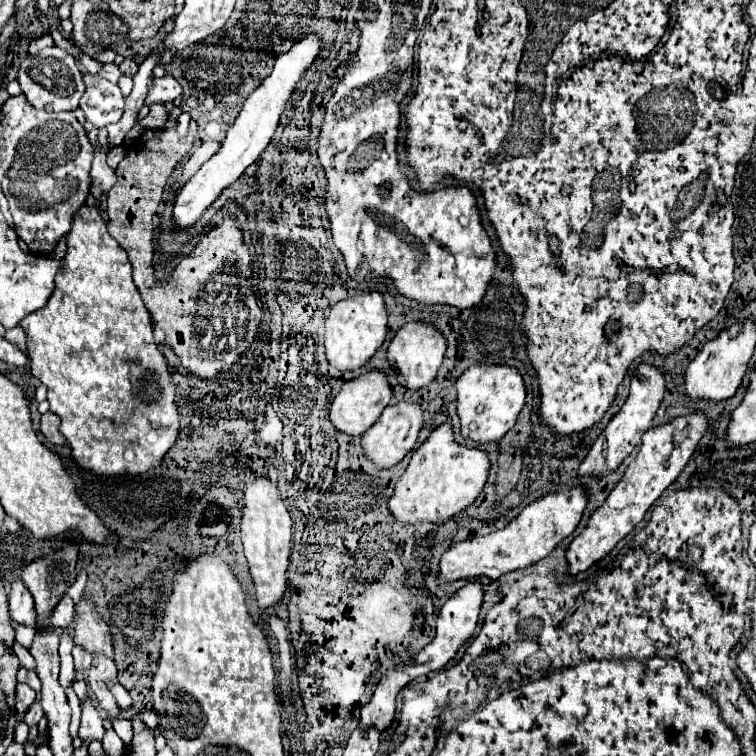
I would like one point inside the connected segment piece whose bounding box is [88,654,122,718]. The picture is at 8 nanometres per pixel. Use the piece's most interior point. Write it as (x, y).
(103, 668)

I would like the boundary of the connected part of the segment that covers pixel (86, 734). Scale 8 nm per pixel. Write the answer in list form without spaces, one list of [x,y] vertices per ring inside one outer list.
[[[86,696],[84,704],[82,704],[82,722],[80,722],[80,732],[78,736],[82,740],[102,740],[104,736],[104,726],[102,726],[102,716],[100,712],[94,708],[90,696]]]

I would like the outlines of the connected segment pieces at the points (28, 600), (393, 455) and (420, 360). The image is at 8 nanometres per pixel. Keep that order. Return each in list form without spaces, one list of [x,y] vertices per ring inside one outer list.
[[[22,580],[12,582],[12,590],[10,590],[10,614],[12,614],[12,618],[16,622],[20,622],[24,626],[36,628],[36,610],[34,610],[32,594],[24,586]]]
[[[398,402],[398,404],[386,406],[386,410],[378,418],[378,422],[368,432],[364,432],[364,436],[362,436],[364,456],[370,458],[378,470],[392,468],[412,450],[412,446],[416,444],[420,428],[422,428],[422,408],[418,404]]]
[[[410,322],[404,328],[400,328],[392,338],[388,346],[388,364],[398,376],[402,376],[402,384],[406,390],[420,390],[426,388],[436,378],[444,352],[446,352],[446,340],[436,328],[432,328],[430,324]]]

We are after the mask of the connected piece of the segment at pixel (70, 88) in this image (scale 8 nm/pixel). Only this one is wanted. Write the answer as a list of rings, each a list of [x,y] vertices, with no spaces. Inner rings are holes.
[[[50,46],[40,50],[36,56],[28,56],[20,62],[18,68],[18,84],[26,100],[40,110],[48,112],[62,112],[62,110],[76,110],[80,96],[84,94],[82,72],[72,54],[58,46]]]

